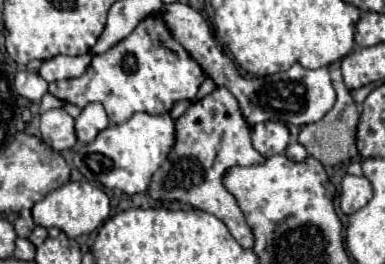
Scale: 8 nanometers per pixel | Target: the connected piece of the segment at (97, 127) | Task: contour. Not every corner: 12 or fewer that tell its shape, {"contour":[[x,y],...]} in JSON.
{"contour":[[98,103],[82,109],[74,123],[76,139],[90,143],[110,125]]}

